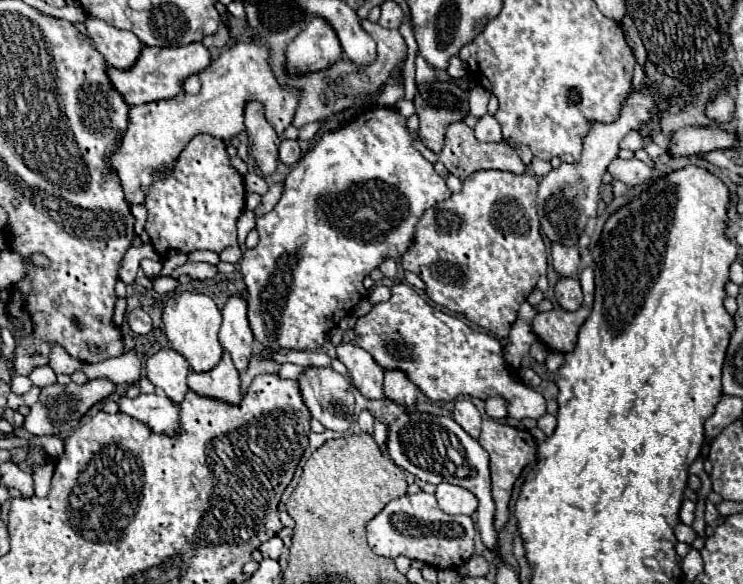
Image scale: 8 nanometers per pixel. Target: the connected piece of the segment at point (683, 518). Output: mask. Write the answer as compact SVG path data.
M684 500L682 508L680 508L680 522L686 524L686 526L692 526L692 522L694 522L694 510L696 510L696 504L692 500Z

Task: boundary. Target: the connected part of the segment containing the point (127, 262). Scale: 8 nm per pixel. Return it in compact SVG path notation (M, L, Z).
M142 244L140 247L130 246L120 262L120 270L118 270L118 276L124 284L134 284L134 278L138 274L138 268L140 268L140 260L142 258L149 258L159 261L160 256L156 254L156 250L152 248L152 244Z

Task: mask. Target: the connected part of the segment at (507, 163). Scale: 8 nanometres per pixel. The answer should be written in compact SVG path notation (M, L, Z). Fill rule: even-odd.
M454 122L448 126L446 136L444 136L444 148L438 154L438 160L448 168L450 174L454 174L456 178L464 180L466 176L470 176L476 170L508 170L512 174L524 174L526 166L520 160L520 156L514 152L512 146L508 146L506 142L480 142L474 138L472 128L468 128L464 122Z

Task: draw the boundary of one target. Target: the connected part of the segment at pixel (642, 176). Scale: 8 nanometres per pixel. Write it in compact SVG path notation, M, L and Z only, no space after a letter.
M616 158L610 162L608 172L612 174L614 180L624 182L626 186L636 186L636 184L642 184L644 180L650 178L650 166L636 160L636 158L630 158L630 160Z

